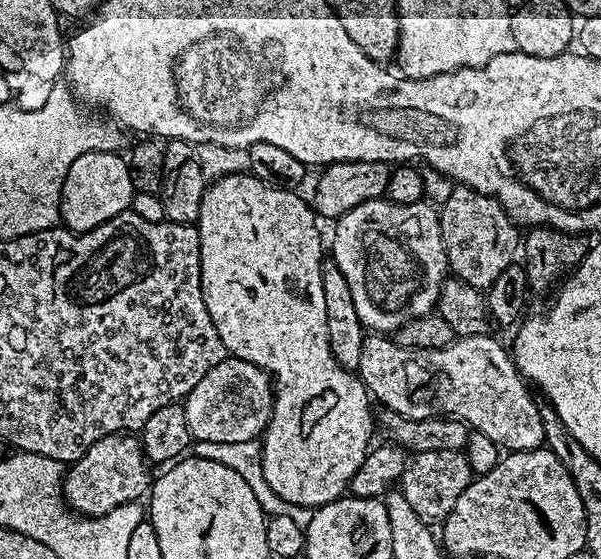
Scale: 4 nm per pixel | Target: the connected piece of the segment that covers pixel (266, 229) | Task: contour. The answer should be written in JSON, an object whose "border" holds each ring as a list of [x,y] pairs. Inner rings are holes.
{"border":[[[253,174],[226,175],[213,181],[207,187],[204,198],[200,202],[200,214],[196,221],[198,229],[198,237],[200,238],[200,258],[202,259],[202,293],[204,294],[204,302],[208,306],[208,314],[212,318],[212,322],[219,332],[222,324],[226,324],[226,308],[222,308],[222,300],[226,300],[226,292],[222,292],[222,264],[226,264],[226,260],[222,260],[222,256],[226,256],[226,252],[246,252],[246,260],[230,260],[230,264],[246,264],[246,280],[238,280],[238,284],[246,284],[246,304],[238,304],[238,348],[233,348],[229,355],[238,357],[244,362],[255,364],[270,374],[273,383],[276,385],[276,400],[286,412],[274,410],[270,420],[261,437],[260,443],[262,447],[262,461],[264,478],[267,479],[268,486],[272,488],[285,502],[294,503],[300,507],[310,507],[319,509],[323,504],[330,504],[339,499],[349,489],[352,474],[356,474],[356,470],[360,470],[360,466],[364,462],[366,453],[372,447],[370,439],[374,436],[374,428],[376,432],[376,416],[372,411],[370,413],[370,404],[372,405],[372,397],[367,391],[365,385],[358,378],[352,379],[351,373],[345,368],[340,367],[336,362],[336,358],[330,349],[328,342],[328,318],[324,318],[324,284],[322,282],[322,270],[324,267],[324,259],[322,260],[322,236],[318,233],[318,224],[314,221],[314,212],[297,196],[297,191],[291,190],[286,186],[275,186],[273,184],[265,184]],[[350,388],[350,412],[326,412],[333,402],[334,396],[342,396]],[[298,404],[302,408],[306,408],[310,404],[310,408],[314,412],[294,412],[298,408]]]}

